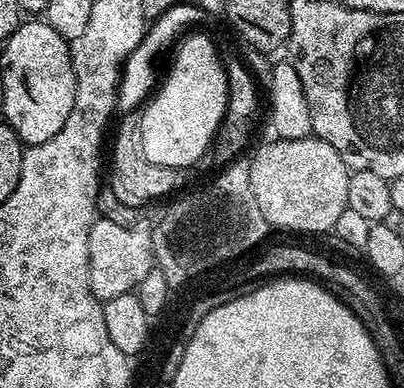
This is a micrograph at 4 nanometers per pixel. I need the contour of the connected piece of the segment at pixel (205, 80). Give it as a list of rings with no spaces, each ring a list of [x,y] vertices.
[[[197,30],[188,31],[174,45],[175,57],[171,60],[171,69],[168,70],[167,77],[162,77],[154,95],[146,101],[142,109],[143,116],[138,117],[145,158],[149,158],[149,162],[157,162],[157,166],[169,166],[176,170],[187,168],[190,164],[197,163],[203,155],[208,155],[215,131],[219,129],[219,123],[222,122],[227,109],[227,72],[223,68],[221,51],[219,52],[218,46],[205,33],[193,31]]]

